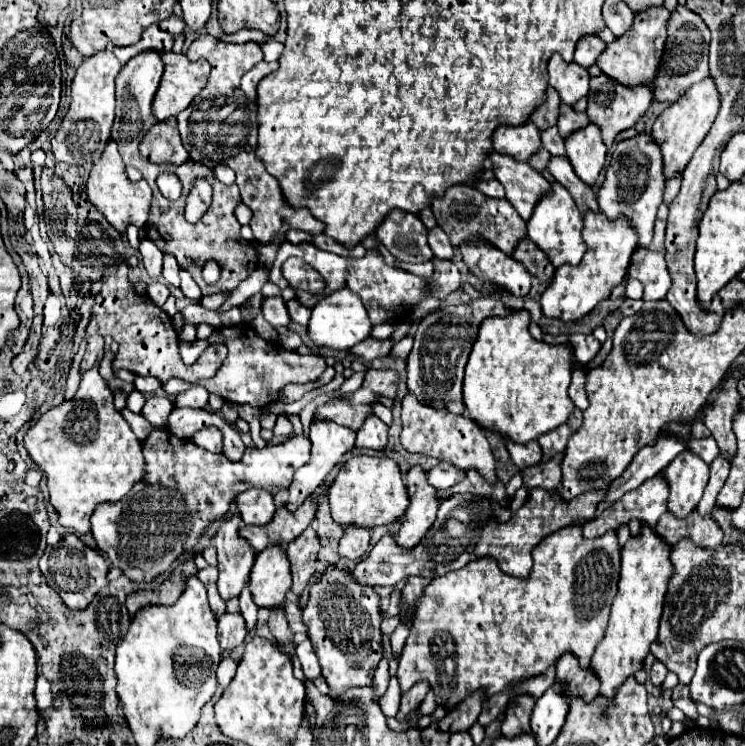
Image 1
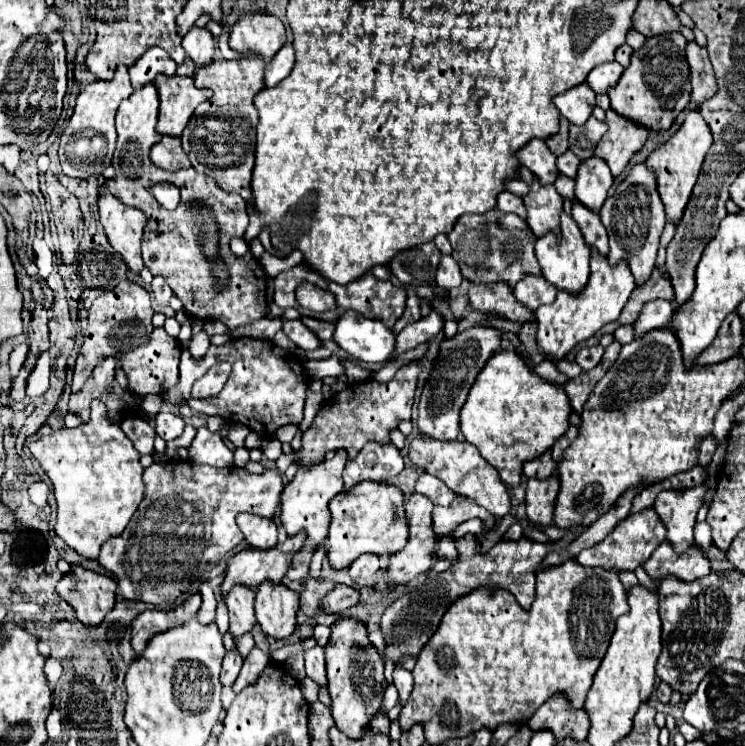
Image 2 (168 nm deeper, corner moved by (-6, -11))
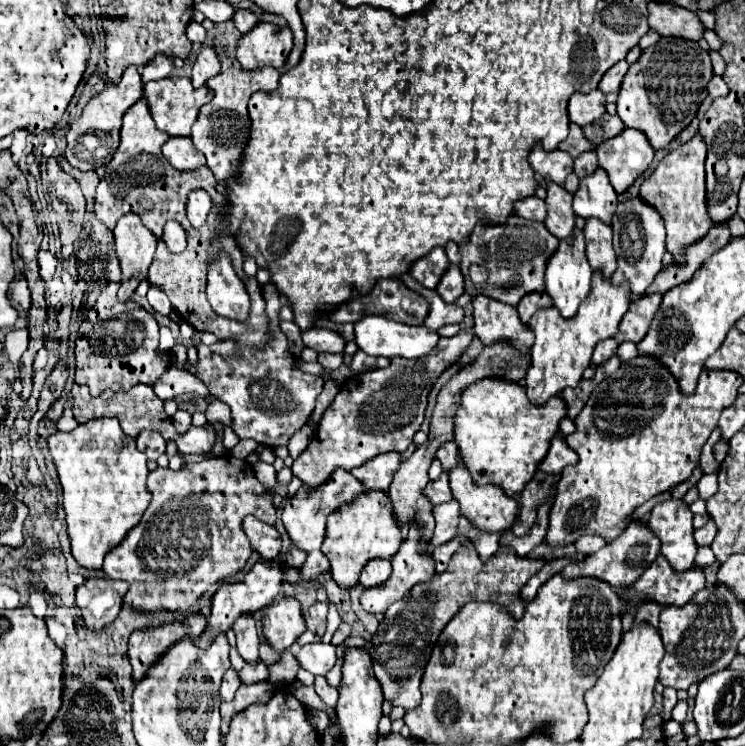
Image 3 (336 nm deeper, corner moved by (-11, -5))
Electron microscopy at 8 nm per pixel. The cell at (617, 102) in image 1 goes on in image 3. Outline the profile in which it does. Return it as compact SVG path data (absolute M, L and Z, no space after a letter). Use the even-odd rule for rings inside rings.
M625 129L619 137L597 145L599 167L609 175L609 181L619 195L649 169L653 155L655 151L647 145L647 139L635 129Z

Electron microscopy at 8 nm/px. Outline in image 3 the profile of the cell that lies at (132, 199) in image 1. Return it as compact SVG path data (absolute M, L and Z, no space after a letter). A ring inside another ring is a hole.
M133 213L119 219L113 235L123 271L119 301L129 301L137 285L147 277L153 253L157 249L157 237Z

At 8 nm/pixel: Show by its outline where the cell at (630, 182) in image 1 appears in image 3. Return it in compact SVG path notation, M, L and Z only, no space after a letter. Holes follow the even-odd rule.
M635 197L617 205L611 227L613 227L613 245L617 251L617 263L619 263L617 271L611 277L611 283L621 285L627 281L631 285L631 293L635 297L641 297L645 295L647 287L653 283L655 275L661 271L661 259L665 253L663 219L659 217L659 213L655 213L655 209L651 209L649 205L643 205L643 201Z

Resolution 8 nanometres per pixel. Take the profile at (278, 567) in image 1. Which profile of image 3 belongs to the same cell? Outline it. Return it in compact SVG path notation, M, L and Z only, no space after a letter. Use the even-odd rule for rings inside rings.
M291 597L273 601L261 613L261 621L263 621L263 635L267 637L269 645L277 653L283 653L285 649L289 649L305 631L301 605L297 599L291 599Z

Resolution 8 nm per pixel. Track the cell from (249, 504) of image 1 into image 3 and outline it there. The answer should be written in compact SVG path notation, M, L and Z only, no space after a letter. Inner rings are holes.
M247 515L243 521L243 531L251 541L251 549L261 555L261 559L271 561L279 557L281 551L281 535L275 527L263 525L257 517Z

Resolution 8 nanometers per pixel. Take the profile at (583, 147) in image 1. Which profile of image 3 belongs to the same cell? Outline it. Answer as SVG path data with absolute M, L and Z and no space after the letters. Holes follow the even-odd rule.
M597 169L591 177L581 179L579 191L573 199L573 209L581 219L599 219L603 223L611 223L613 213L617 207L617 193L611 189L611 183L607 181L607 173L603 169Z

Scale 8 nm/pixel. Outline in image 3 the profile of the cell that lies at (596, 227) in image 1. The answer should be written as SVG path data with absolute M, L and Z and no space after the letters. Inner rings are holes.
M593 273L591 289L579 311L571 319L559 317L555 307L543 309L531 317L529 327L535 335L535 343L531 347L531 365L525 377L527 397L535 405L547 403L551 397L559 395L565 387L577 387L583 371L591 365L593 349L599 341L609 339L617 333L617 327L631 303L631 293L627 285L615 287L609 279L603 279L601 273Z

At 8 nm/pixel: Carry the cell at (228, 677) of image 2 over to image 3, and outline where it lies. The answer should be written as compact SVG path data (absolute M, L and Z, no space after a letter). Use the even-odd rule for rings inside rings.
M227 669L227 673L223 675L223 683L221 683L221 697L223 697L223 701L233 701L235 691L239 689L239 685L241 685L239 675L233 669Z

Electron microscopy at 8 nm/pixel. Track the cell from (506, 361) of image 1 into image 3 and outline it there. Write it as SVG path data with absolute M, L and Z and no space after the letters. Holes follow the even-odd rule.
M479 381L479 385L471 385L471 389L465 389L461 395L461 405L453 417L453 441L457 443L459 457L471 473L475 485L493 483L501 487L505 495L515 497L533 479L537 465L545 459L551 439L559 431L559 421L565 415L567 405L563 405L561 397L555 397L555 401L547 401L547 405L531 405L527 401L527 395L523 393L523 387L515 385L513 381Z

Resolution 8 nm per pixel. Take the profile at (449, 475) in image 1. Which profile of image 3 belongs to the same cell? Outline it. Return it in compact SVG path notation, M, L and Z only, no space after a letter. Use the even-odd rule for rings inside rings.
M441 475L437 481L429 481L423 489L423 495L429 499L431 505L439 505L439 503L447 503L453 499L451 489L449 489L449 479L447 475Z

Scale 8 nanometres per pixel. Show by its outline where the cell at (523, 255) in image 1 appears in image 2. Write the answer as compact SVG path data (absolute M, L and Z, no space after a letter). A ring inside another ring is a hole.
M532 273L524 275L524 279L518 281L514 287L516 299L520 303L526 303L526 307L530 307L532 311L536 311L544 303L552 303L556 293L558 289L552 283L546 283L542 275L532 275Z

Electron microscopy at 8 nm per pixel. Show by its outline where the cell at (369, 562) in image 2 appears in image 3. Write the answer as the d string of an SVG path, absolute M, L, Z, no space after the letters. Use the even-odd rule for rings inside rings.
M375 559L375 561L369 561L367 563L367 569L363 569L361 573L361 585L371 589L371 587L377 587L381 583L387 581L387 577L391 575L391 563L385 561L385 559Z

